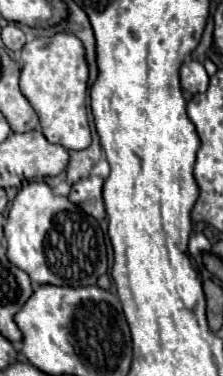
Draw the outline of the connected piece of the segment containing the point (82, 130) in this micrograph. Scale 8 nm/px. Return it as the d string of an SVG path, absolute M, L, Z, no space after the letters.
M57 32L49 38L47 46L45 40L33 40L27 42L21 50L19 58L21 66L21 92L29 100L29 104L35 108L41 120L41 130L45 138L53 144L63 146L65 150L85 150L91 144L91 132L89 132L89 122L87 122L87 78L89 78L89 68L85 62L85 50L81 40L75 34L67 32Z

